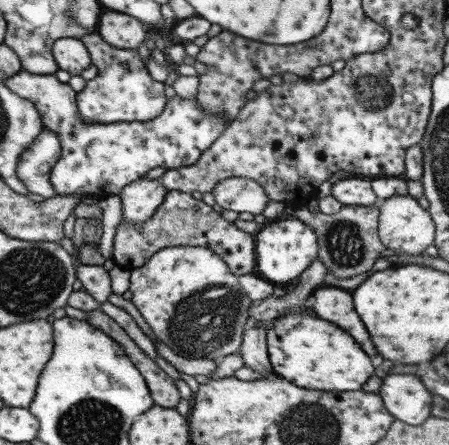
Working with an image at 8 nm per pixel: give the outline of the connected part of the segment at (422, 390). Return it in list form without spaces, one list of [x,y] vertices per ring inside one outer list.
[[[389,375],[383,381],[383,401],[387,411],[409,425],[421,425],[429,415],[431,415],[431,398],[428,387],[422,382],[420,377],[415,375]]]

